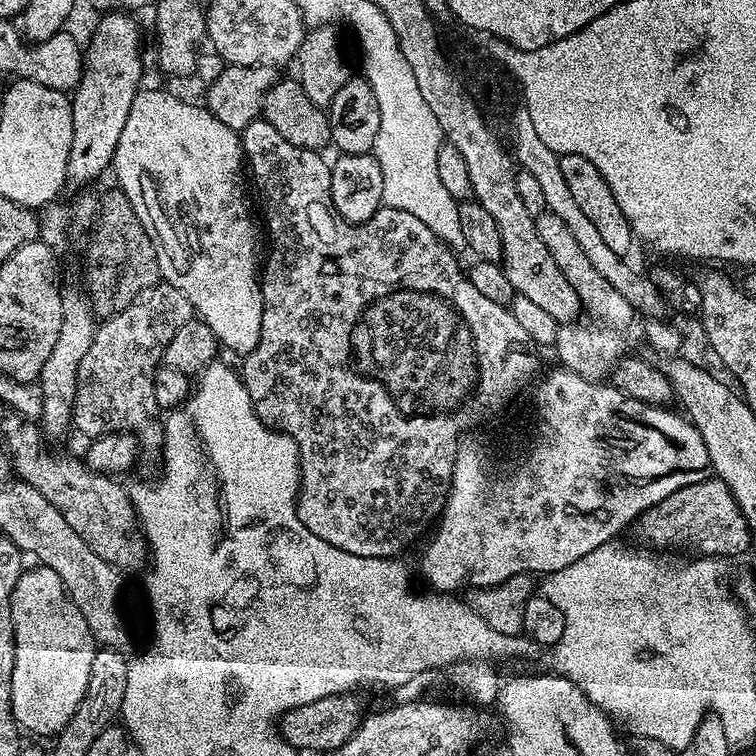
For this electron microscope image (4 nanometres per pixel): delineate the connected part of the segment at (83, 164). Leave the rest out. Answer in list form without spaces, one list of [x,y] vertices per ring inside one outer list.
[[[112,10],[96,24],[92,45],[84,52],[84,72],[71,93],[74,118],[74,142],[70,142],[68,180],[84,184],[96,179],[100,172],[108,172],[112,166],[122,126],[126,126],[126,114],[134,106],[136,93],[142,87],[144,64],[140,61],[140,28],[135,15],[124,10]]]

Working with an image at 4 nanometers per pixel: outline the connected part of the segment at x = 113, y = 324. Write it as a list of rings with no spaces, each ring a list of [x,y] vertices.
[[[163,282],[152,288],[142,290],[130,306],[126,306],[114,316],[99,321],[90,350],[82,357],[77,372],[77,394],[72,406],[72,424],[87,438],[104,436],[108,432],[131,432],[138,437],[141,449],[152,452],[161,447],[162,428],[152,415],[158,412],[154,398],[154,378],[157,368],[161,367],[166,346],[170,346],[170,338],[178,334],[181,326],[186,326],[194,318],[192,303],[182,290]]]

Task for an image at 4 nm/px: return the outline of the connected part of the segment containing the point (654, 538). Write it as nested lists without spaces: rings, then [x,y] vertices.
[[[697,478],[692,484],[682,486],[682,490],[674,490],[674,494],[662,498],[662,502],[650,506],[650,510],[640,515],[634,531],[645,540],[641,540],[645,545],[656,550],[668,550],[664,548],[688,548],[696,544],[697,553],[729,558],[742,555],[754,544],[750,526],[730,492],[730,486],[715,478],[704,479],[708,478]]]

